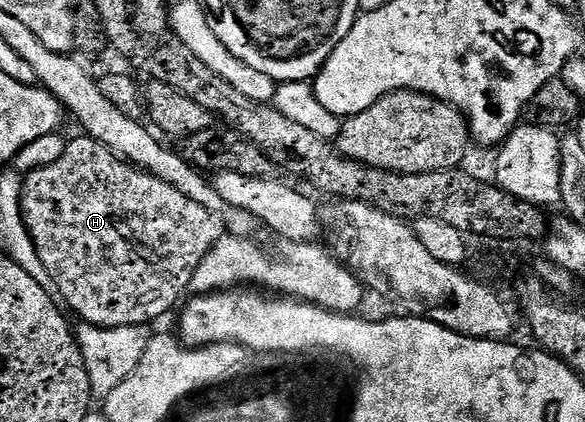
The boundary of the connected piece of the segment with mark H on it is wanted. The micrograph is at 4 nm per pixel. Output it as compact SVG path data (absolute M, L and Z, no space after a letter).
M91 136L79 137L69 141L64 154L52 165L25 173L22 217L26 229L44 270L60 286L61 303L81 321L98 328L153 325L153 320L187 295L196 266L204 262L208 250L224 234L223 217L200 202L192 202L176 186L134 167Z

